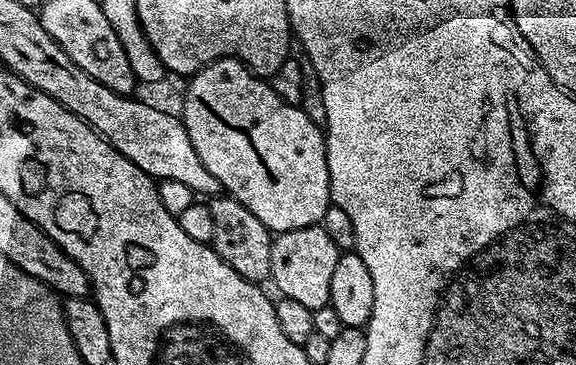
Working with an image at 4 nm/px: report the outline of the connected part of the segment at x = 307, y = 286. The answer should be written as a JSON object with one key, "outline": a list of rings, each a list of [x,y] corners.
{"outline":[[[319,224],[278,233],[271,241],[270,283],[275,283],[280,297],[293,298],[293,302],[301,302],[301,306],[312,310],[328,307],[331,303],[329,282],[333,282],[333,266],[337,266],[340,255],[340,248]]]}

